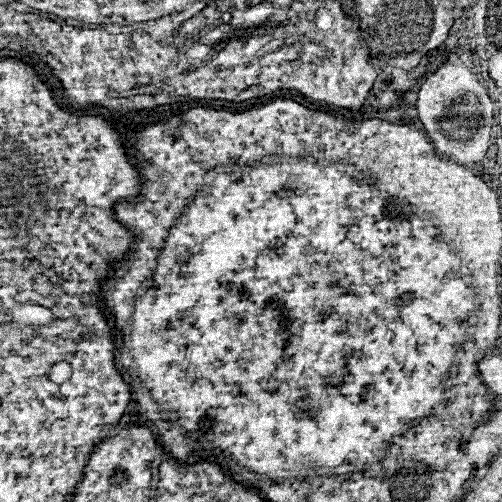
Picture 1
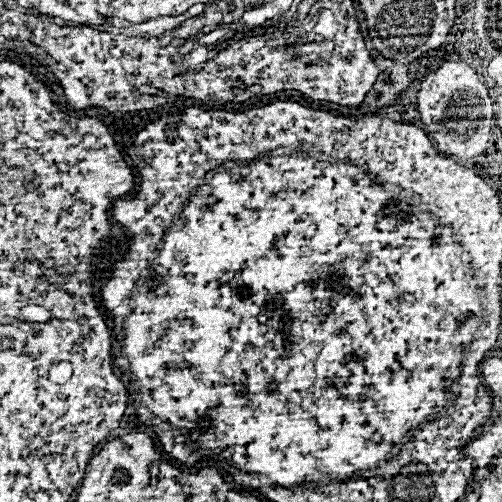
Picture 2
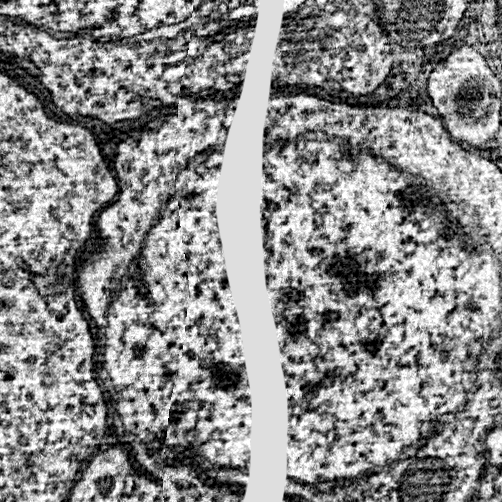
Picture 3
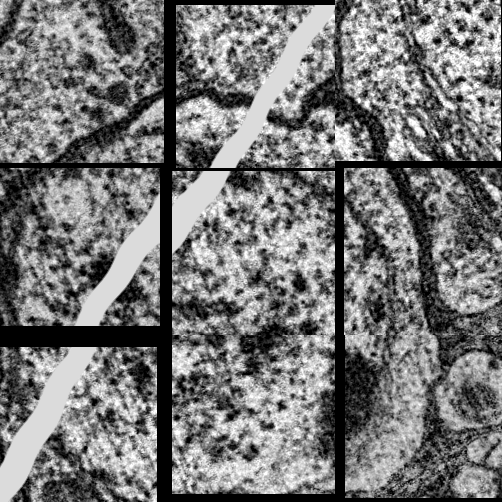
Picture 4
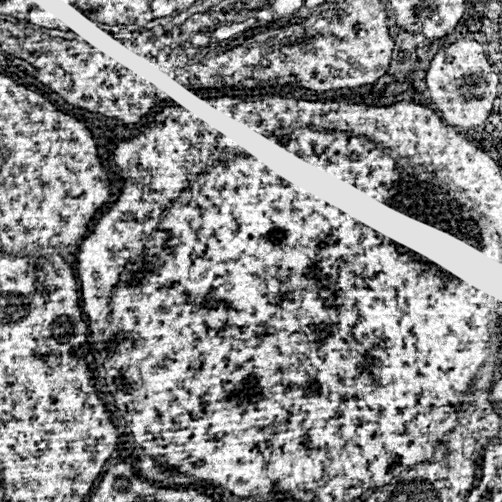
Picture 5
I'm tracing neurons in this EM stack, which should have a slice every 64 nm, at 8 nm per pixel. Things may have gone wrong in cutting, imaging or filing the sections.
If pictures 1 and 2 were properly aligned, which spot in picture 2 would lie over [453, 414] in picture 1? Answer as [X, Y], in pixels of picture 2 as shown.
[453, 414]

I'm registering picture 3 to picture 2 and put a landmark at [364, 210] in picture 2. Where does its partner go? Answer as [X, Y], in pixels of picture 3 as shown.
[379, 202]

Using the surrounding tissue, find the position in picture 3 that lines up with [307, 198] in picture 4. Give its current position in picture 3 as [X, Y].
[188, 178]

